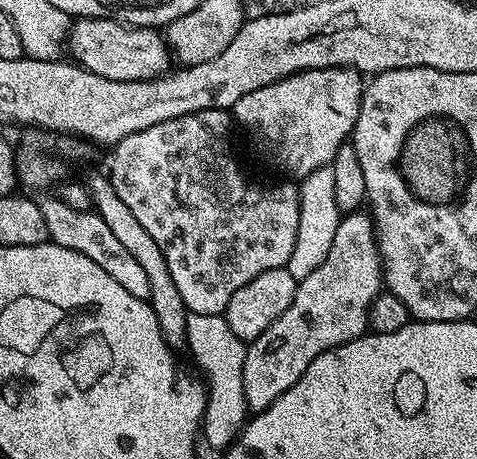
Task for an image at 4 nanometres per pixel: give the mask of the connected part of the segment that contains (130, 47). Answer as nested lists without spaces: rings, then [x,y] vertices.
[[[78,18],[71,23],[68,33],[68,52],[71,52],[73,63],[87,68],[92,74],[100,74],[100,78],[112,78],[120,82],[129,80],[155,80],[171,71],[172,53],[164,41],[161,31],[154,28],[127,26],[117,20],[95,20],[93,18]]]

